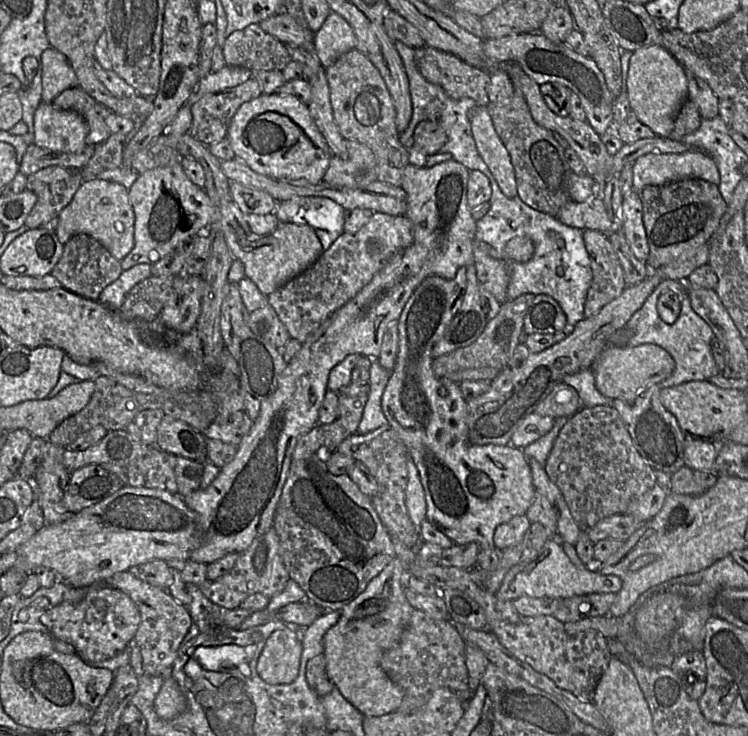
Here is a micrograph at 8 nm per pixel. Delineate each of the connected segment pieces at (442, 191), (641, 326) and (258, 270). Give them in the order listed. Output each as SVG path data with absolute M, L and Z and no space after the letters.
M454 159L441 162L434 166L428 167L416 167L413 165L408 165L404 169L402 185L401 188L406 194L407 209L404 214L413 223L413 242L410 246L403 249L392 258L390 258L385 265L373 276L371 281L365 285L352 299L350 299L346 304L337 309L333 314L331 314L317 329L315 329L306 340L301 344L300 350L294 355L294 357L286 363L286 368L280 375L274 391L262 401L261 409L258 417L254 420L250 430L242 438L241 442L238 444L238 450L233 457L233 459L227 463L223 468L221 468L219 474L214 479L214 481L205 489L197 489L188 495L183 497L185 504L198 515L199 521L199 546L191 553L188 560L195 562L210 564L226 554L232 552L241 553L247 549L253 540L265 532L267 532L273 525L276 508L279 499L282 494L283 487L288 477L289 468L293 460L293 453L298 442L298 439L309 432L315 425L318 424L318 413L321 404L324 400L325 393L328 389L328 378L331 370L340 363L346 356L352 353L357 353L362 356L368 356L369 358L376 359L381 351L381 345L383 337L387 328L391 323L397 321L405 304L415 291L415 289L429 276L439 276L445 279L452 279L456 276L458 270L461 267L472 265L474 263L474 234L476 229L476 220L471 214L471 208L468 206L467 201L467 184L470 171L458 163Z
M667 279L661 282L652 294L646 299L643 306L637 310L625 324L625 328L632 335L626 346L638 346L641 344L657 344L664 348L674 359L675 369L671 376L659 383L659 386L669 388L694 380L709 380L720 373L714 367L714 356L711 352L709 342L714 336L711 327L691 307L688 294L682 297L681 312L677 320L668 324L664 322L657 311L657 299L667 289L682 294L683 287L690 292L691 286L687 279Z
M180 160L140 174L128 188L128 194L135 215L134 246L131 252L120 261L123 270L140 263L152 265L169 255L186 239L206 229L220 229L233 258L243 264L245 278L254 282L263 294L269 295L309 268L324 252L315 230L309 225L282 222L274 213L266 215L245 213L233 201L221 207L215 206L204 189L187 177Z

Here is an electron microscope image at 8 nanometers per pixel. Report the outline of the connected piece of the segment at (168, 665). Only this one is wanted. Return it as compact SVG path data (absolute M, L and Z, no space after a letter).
M129 571L117 572L103 583L127 594L140 612L141 622L131 645L137 646L141 652L144 673L162 676L163 671L171 671L178 650L193 626L187 607L175 600L167 590L152 586Z

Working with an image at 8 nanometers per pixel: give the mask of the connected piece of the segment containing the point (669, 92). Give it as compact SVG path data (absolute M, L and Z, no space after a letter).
M662 46L640 48L634 50L630 57L625 89L632 112L638 120L653 130L655 135L666 137L673 130L676 115L688 99L686 69Z

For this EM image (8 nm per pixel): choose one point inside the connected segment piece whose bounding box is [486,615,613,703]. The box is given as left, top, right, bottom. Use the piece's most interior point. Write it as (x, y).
(576, 663)

